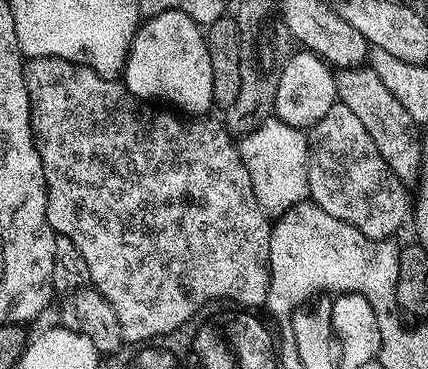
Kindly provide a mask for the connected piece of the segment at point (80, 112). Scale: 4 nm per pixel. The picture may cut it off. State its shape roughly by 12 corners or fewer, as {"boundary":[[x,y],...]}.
{"boundary":[[24,64],[48,222],[133,341],[253,309],[272,220],[219,121]]}

